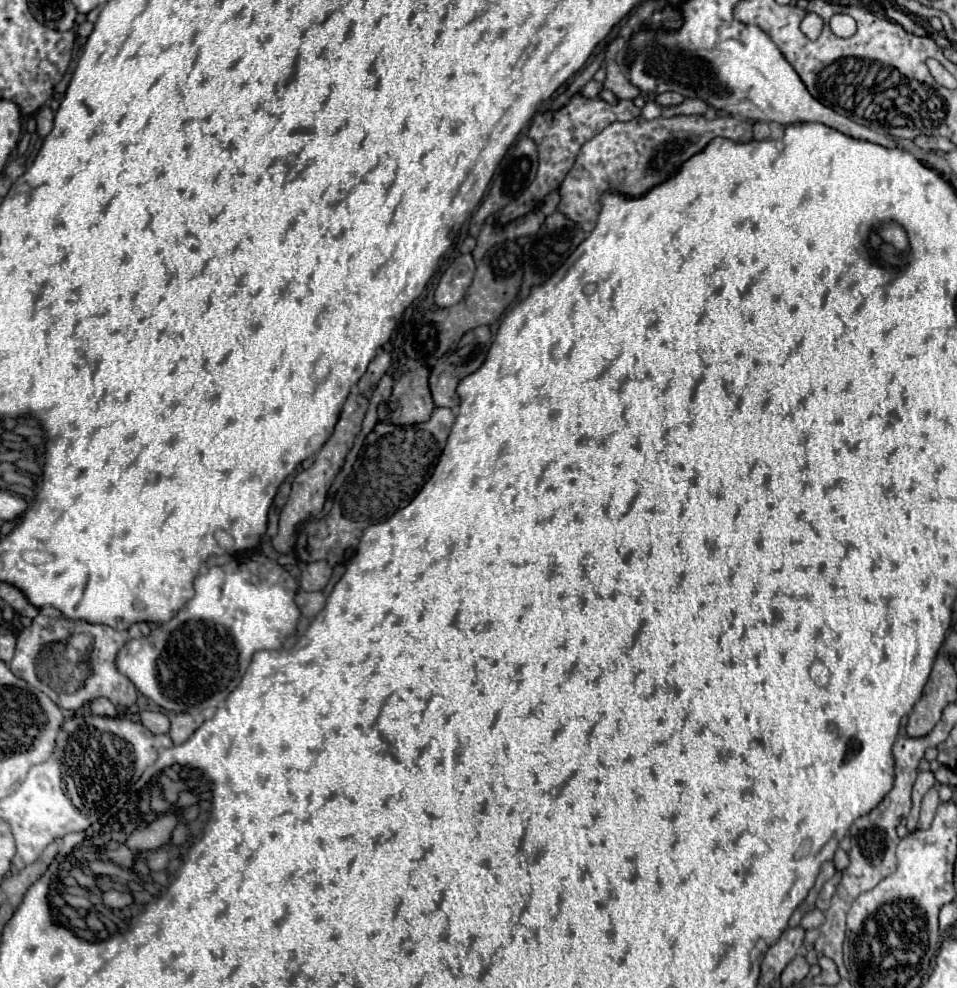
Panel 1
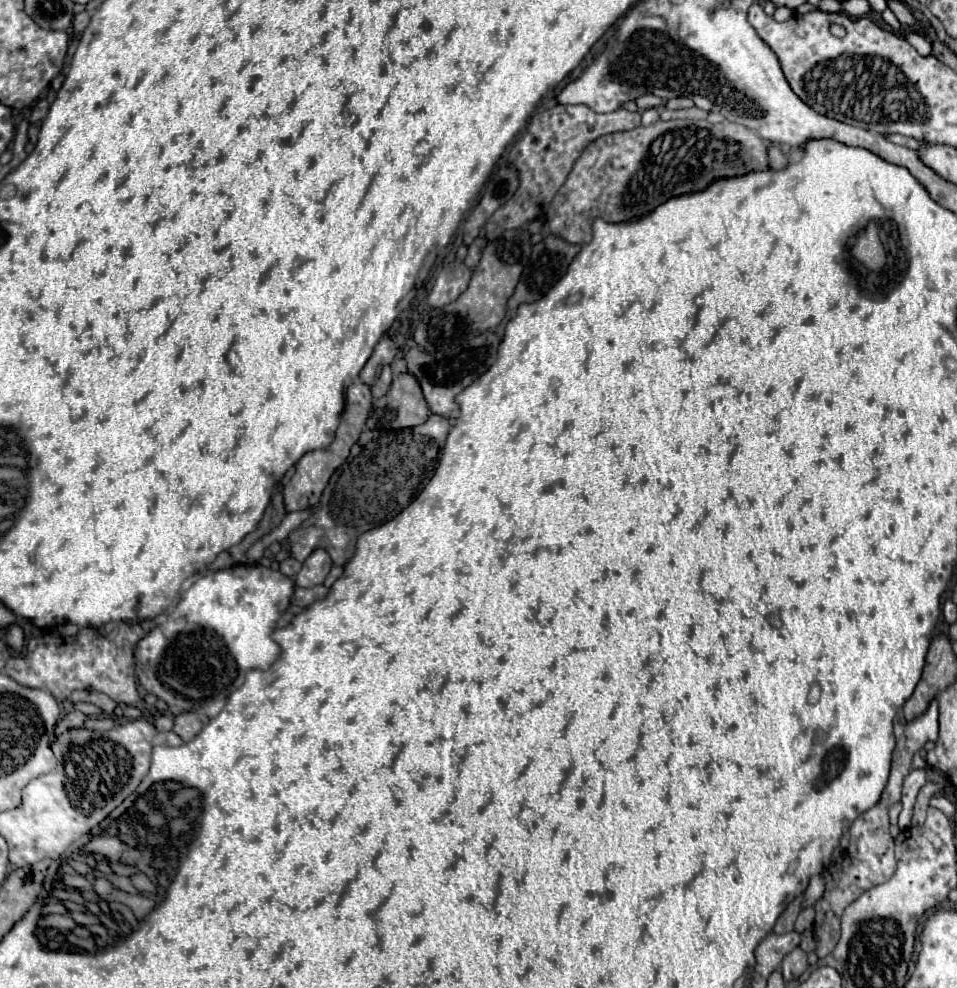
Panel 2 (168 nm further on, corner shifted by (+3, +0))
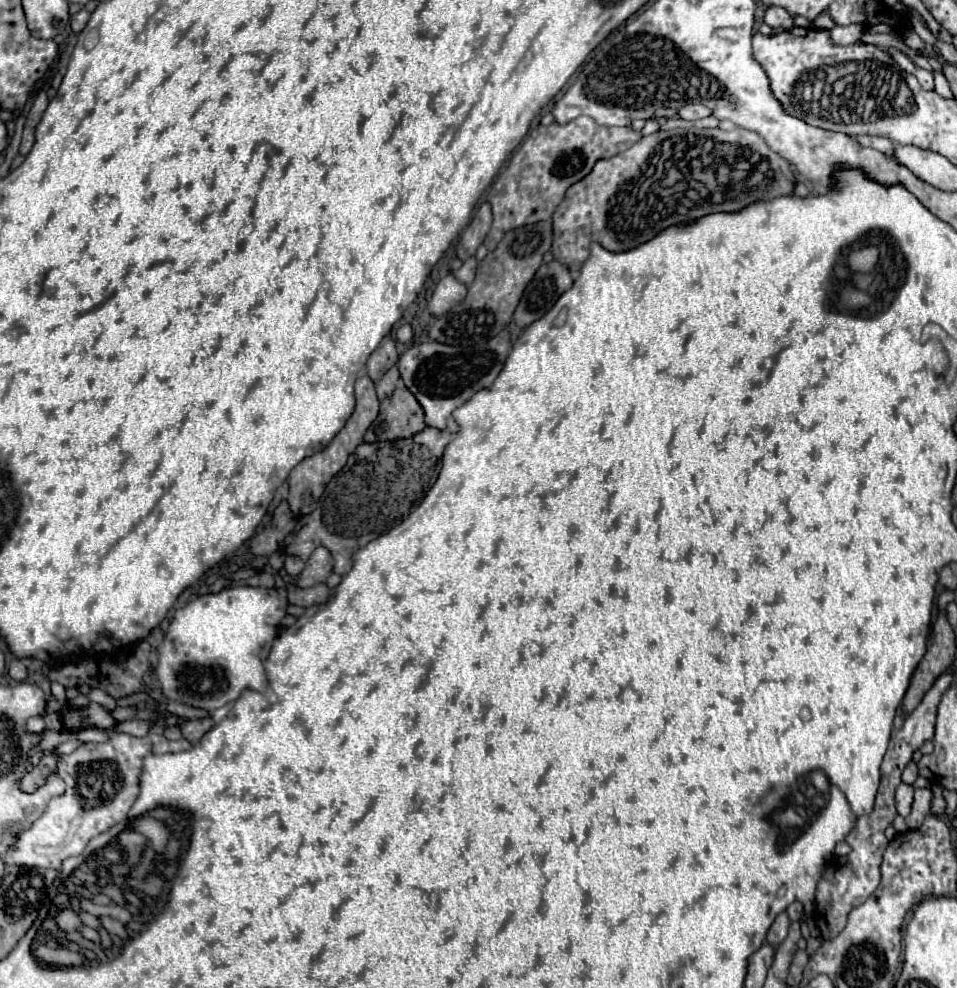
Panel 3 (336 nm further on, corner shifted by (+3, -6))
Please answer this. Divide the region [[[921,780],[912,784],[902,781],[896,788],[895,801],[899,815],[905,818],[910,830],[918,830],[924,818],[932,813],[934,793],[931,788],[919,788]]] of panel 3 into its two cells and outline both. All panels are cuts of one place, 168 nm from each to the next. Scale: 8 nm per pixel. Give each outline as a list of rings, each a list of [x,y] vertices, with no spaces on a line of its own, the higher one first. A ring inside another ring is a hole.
[[[917,780],[912,784],[907,784],[905,781],[902,781],[902,784],[899,784],[896,788],[895,801],[896,809],[899,815],[906,817],[909,816],[912,810],[912,804],[914,801],[914,793],[917,788],[919,788],[921,780]]]
[[[917,788],[914,793],[914,801],[911,813],[904,817],[910,830],[918,830],[924,822],[924,818],[932,813],[934,793],[931,788]]]

